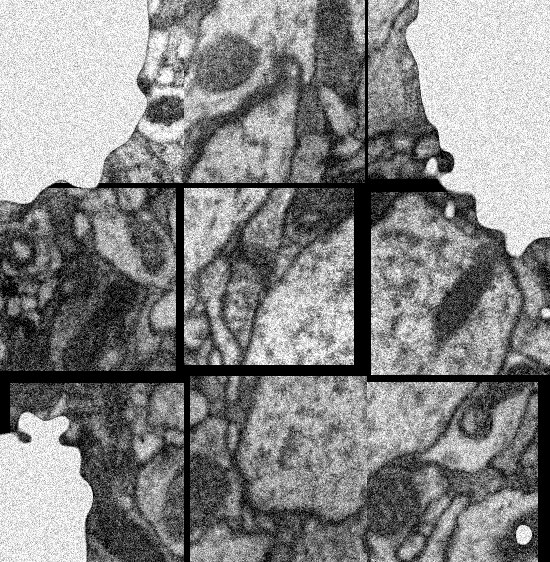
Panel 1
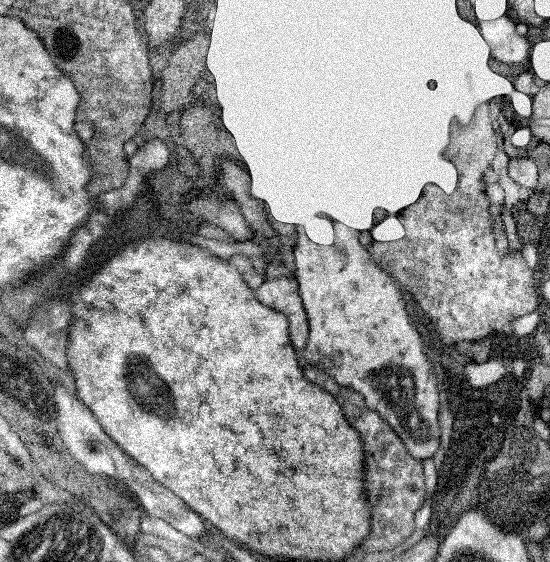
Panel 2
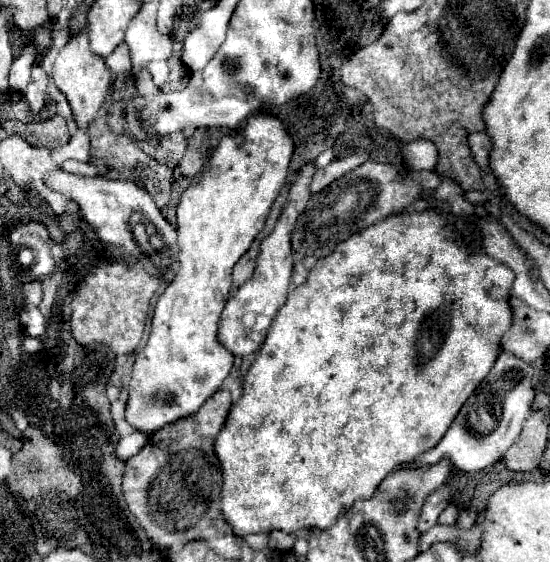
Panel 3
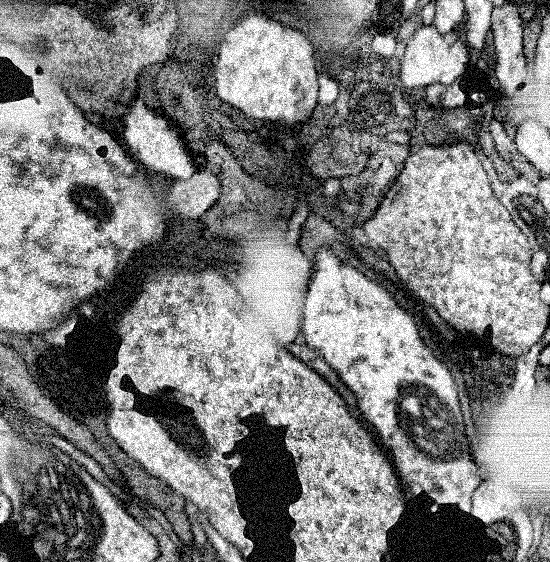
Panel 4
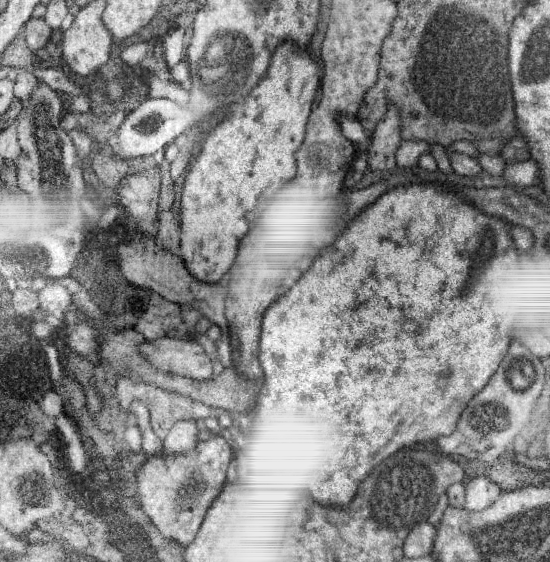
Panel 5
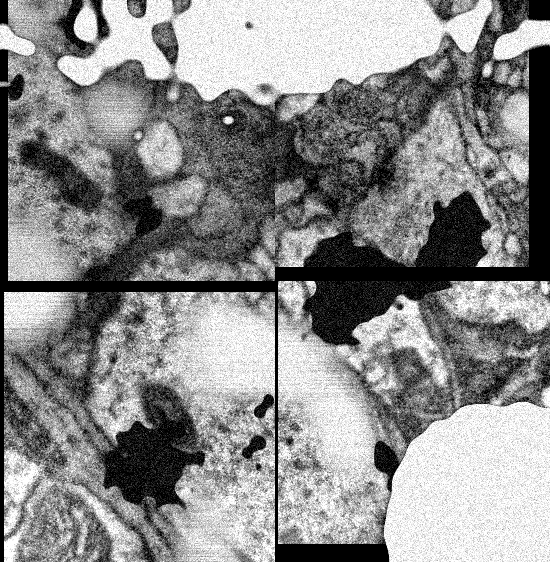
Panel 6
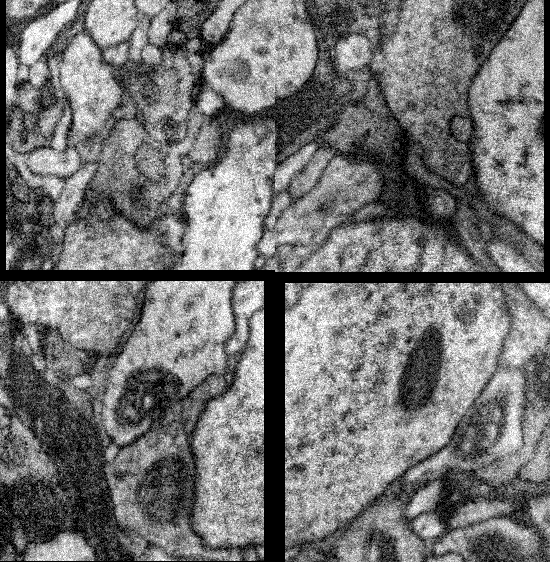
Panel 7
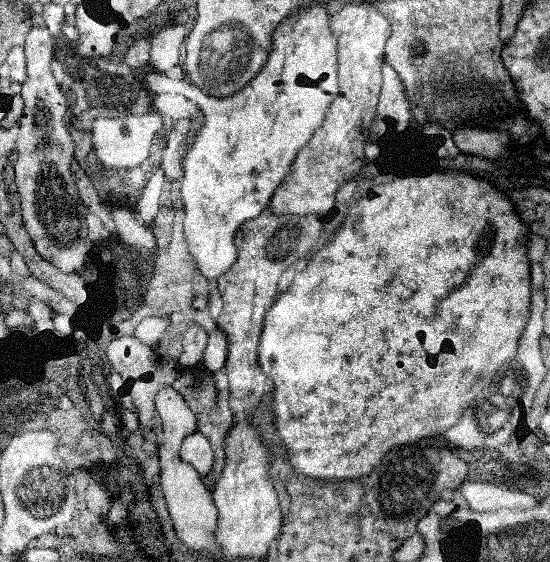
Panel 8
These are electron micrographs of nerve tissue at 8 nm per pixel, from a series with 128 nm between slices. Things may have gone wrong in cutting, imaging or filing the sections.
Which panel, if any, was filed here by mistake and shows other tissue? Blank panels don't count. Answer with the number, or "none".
none

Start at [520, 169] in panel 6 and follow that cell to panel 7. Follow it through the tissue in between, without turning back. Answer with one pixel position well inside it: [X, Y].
[44, 161]

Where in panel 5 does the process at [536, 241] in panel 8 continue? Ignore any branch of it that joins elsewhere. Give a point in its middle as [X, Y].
[525, 240]

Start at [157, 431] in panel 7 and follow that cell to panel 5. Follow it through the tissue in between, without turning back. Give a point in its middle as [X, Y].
[176, 493]

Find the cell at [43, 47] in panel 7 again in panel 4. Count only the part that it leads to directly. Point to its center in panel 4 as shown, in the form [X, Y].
[478, 8]

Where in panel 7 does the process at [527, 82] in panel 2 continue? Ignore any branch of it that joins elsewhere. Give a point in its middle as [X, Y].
[39, 74]

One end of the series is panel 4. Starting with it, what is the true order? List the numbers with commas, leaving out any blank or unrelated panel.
4, 6, 2, 7, 3, 1, 5, 8

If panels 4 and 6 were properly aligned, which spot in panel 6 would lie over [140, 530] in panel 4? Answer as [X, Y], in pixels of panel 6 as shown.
[143, 540]

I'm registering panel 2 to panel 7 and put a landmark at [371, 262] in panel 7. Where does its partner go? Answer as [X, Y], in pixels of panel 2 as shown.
[171, 272]

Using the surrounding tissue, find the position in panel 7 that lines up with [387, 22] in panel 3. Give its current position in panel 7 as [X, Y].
[380, 12]

